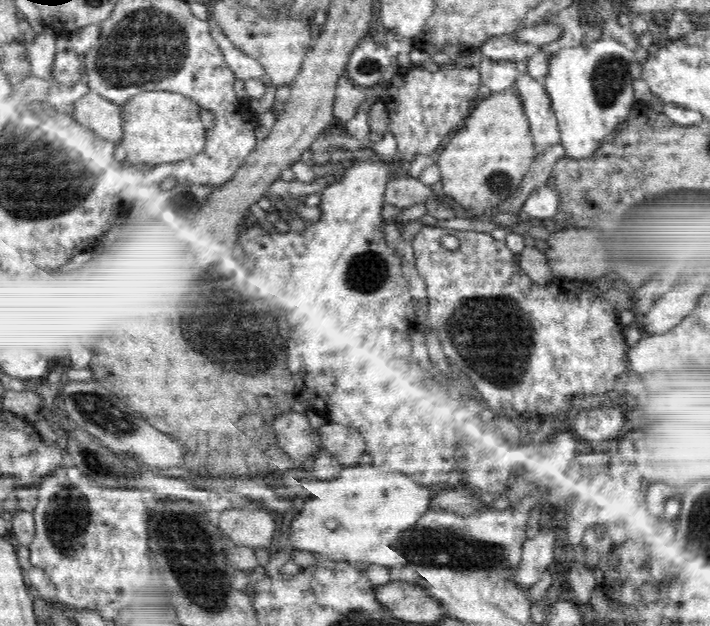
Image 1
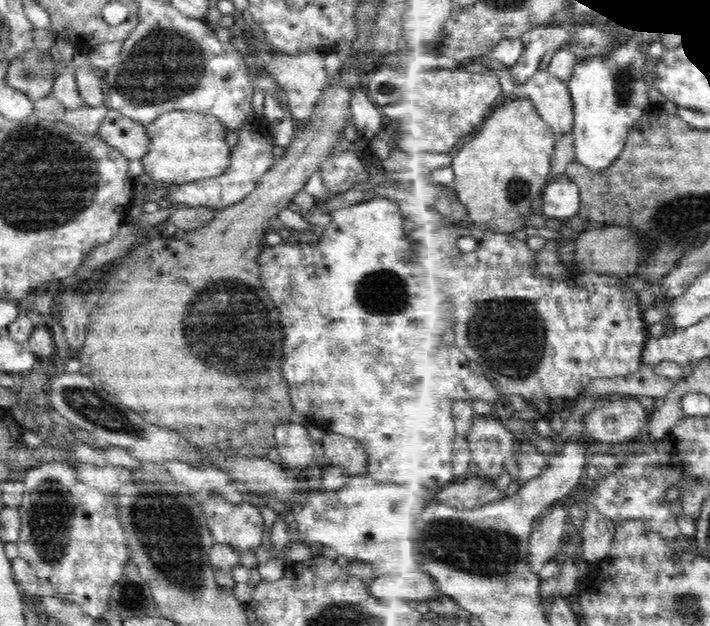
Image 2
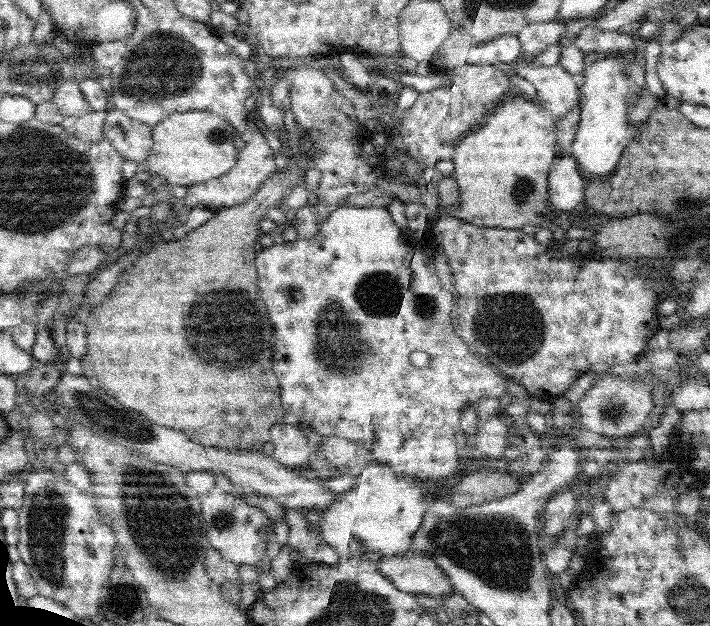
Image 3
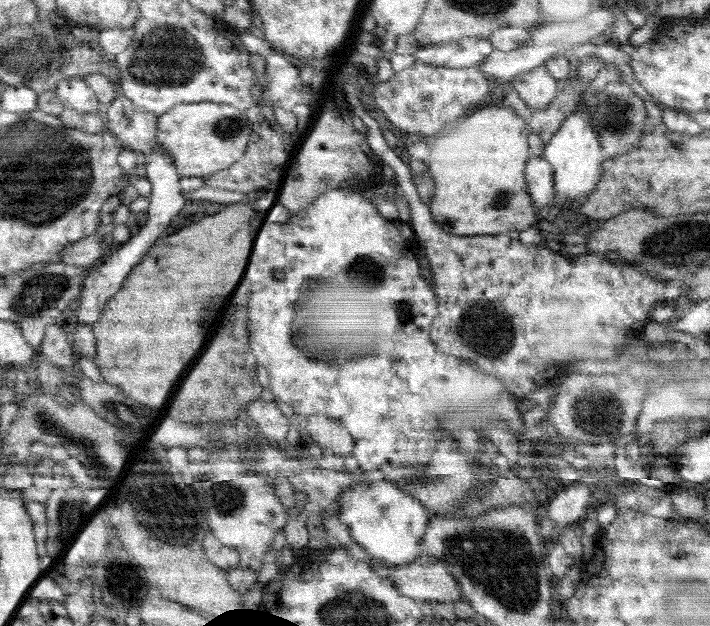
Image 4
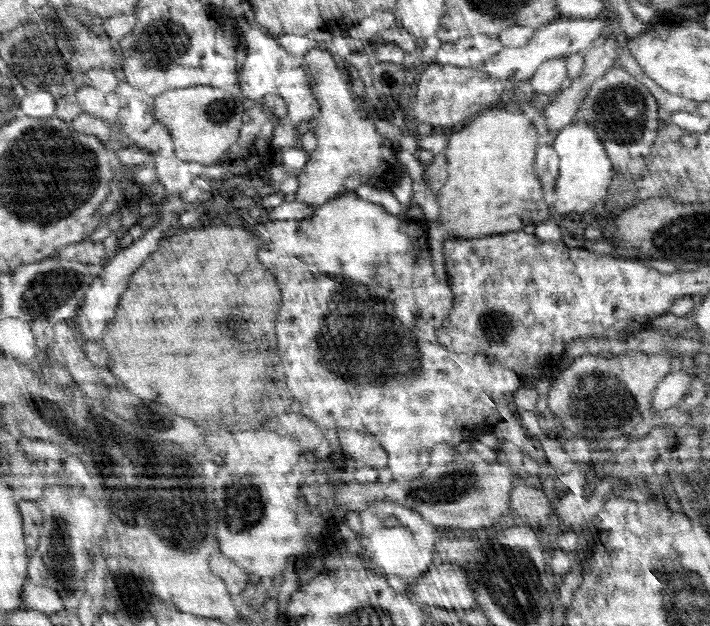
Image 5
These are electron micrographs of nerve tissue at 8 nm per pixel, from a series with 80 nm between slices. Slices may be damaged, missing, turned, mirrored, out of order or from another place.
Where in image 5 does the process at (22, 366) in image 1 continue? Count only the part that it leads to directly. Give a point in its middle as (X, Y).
(13, 336)

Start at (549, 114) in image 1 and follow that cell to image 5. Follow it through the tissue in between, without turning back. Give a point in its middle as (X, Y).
(549, 82)

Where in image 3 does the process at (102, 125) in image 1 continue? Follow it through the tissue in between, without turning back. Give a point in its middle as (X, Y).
(134, 140)

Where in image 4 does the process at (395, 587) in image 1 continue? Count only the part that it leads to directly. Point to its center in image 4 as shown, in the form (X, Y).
(427, 579)

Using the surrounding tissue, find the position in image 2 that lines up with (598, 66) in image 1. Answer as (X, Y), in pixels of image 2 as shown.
(614, 70)

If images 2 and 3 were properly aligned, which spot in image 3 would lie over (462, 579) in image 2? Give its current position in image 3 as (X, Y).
(465, 576)

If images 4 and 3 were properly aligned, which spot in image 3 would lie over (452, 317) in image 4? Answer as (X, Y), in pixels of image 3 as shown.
(475, 312)

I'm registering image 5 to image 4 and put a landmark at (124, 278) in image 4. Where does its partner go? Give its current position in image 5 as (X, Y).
(130, 278)

